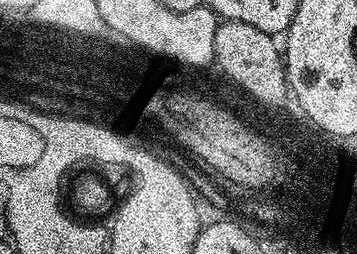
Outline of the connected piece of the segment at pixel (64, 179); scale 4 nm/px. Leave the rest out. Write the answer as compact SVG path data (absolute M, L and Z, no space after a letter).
M91 156L75 157L74 162L61 168L60 181L58 212L65 220L80 226L102 227L107 224L135 196L135 188L138 187L134 171Z

